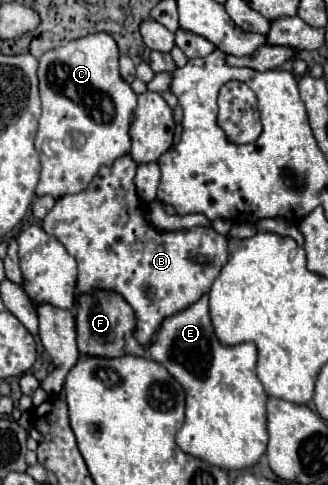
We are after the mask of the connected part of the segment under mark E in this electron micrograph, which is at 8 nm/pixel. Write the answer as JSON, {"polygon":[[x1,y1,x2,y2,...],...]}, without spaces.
{"polygon":[[207,295,187,309,163,319,151,339,149,355,161,363,185,389,185,423,177,431,177,445,215,467,247,469,253,467,267,449,265,401,267,393,257,379,255,343,225,347,211,325]]}

